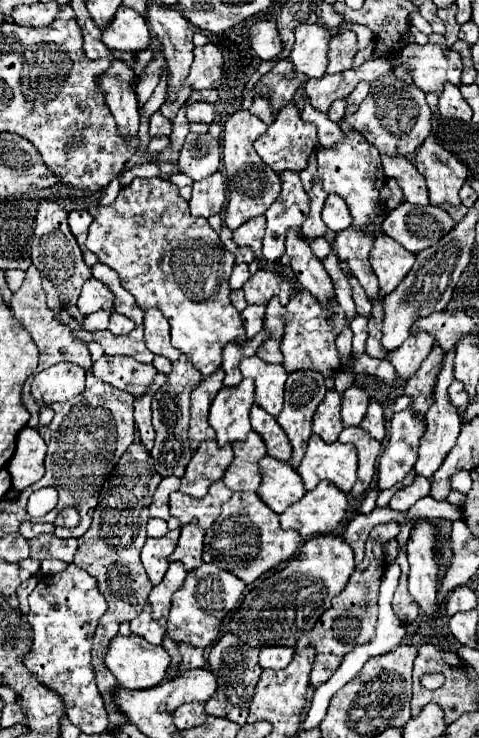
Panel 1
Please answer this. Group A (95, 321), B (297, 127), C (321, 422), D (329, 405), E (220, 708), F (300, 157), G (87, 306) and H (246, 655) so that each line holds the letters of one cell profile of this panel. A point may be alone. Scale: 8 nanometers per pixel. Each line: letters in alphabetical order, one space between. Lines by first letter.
A
B F
C D
E H
G

